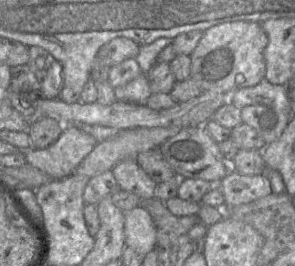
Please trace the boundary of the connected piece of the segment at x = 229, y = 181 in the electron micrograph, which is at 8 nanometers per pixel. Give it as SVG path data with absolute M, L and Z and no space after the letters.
M232 169L219 182L219 187L226 208L246 204L272 193L270 181L265 173L243 175Z

